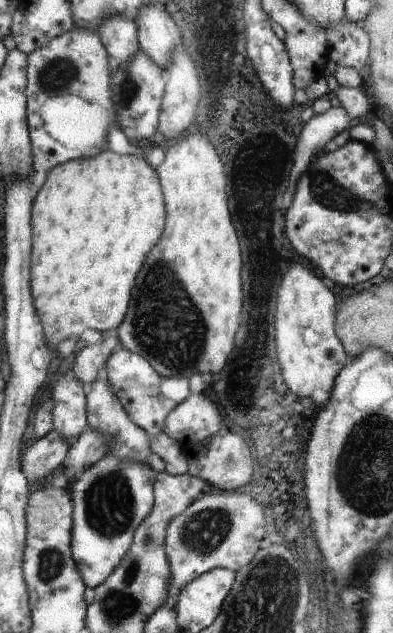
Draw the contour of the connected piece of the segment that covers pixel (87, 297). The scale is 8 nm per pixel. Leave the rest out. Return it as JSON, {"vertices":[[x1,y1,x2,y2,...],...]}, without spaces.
{"vertices":[[105,150,97,158,71,160,71,162,65,162,61,166,53,168,53,172,47,176,45,184,41,186,41,190,37,192,35,202,33,202,33,300,37,300,37,312,41,312,41,324,45,324,45,340,51,342,50,347,55,349,57,344,53,344,53,342,61,342,61,340,79,336,87,328,104,333,105,330,117,329,120,326,125,314,127,314,135,276,137,276,147,252,159,240,163,226,165,226,165,201,160,178,157,176,157,172,147,164,145,158,119,156,111,150]]}

